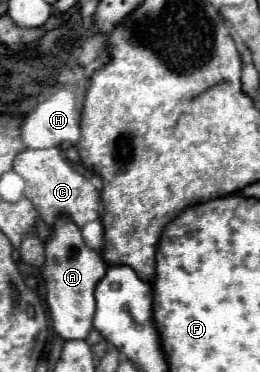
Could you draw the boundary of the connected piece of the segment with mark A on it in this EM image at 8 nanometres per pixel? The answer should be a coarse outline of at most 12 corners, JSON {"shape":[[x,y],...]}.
{"shape":[[59,218],[41,276],[53,332],[85,340],[95,314],[101,254]]}

